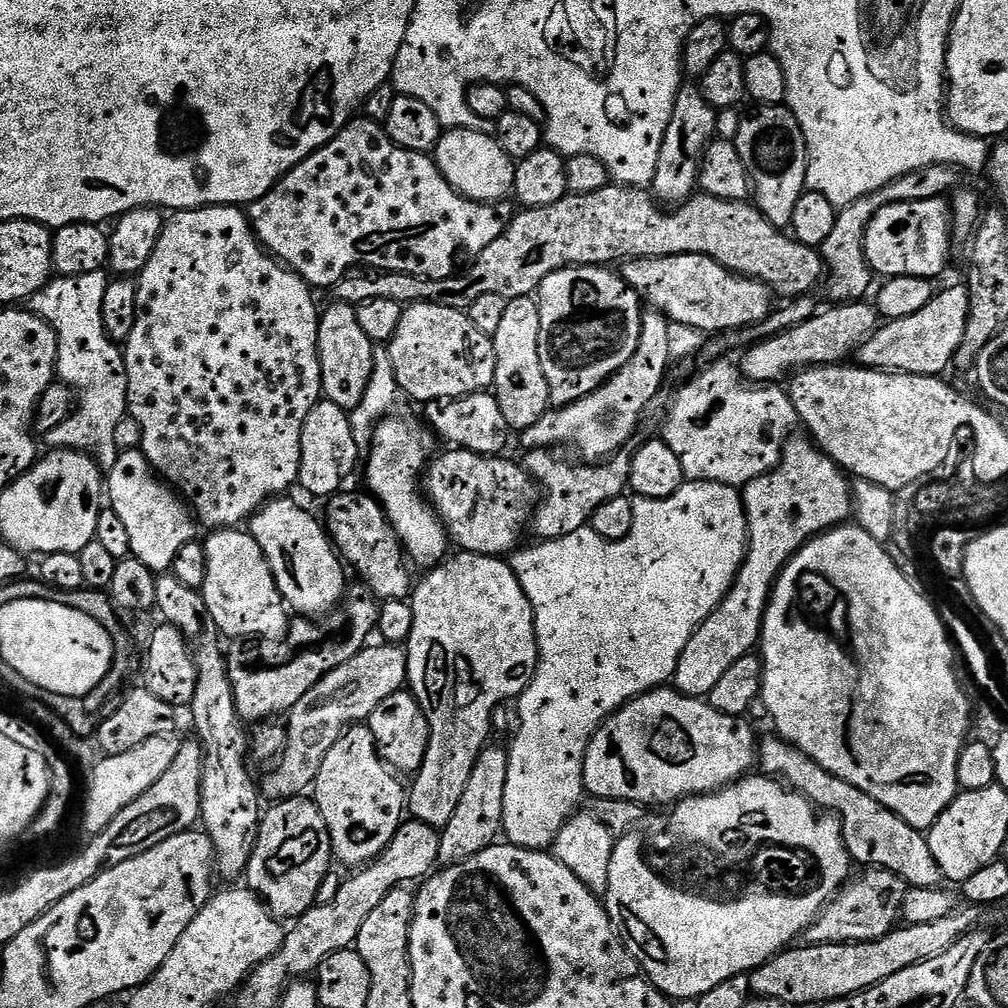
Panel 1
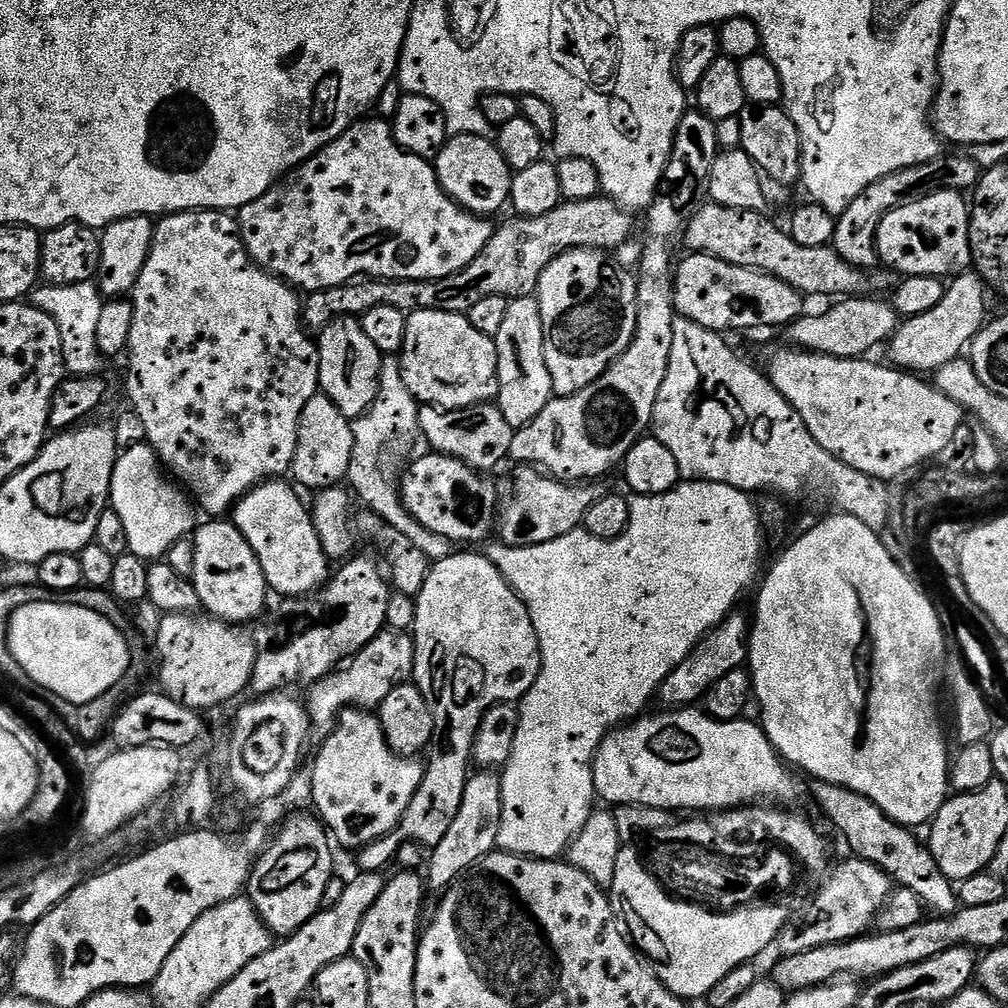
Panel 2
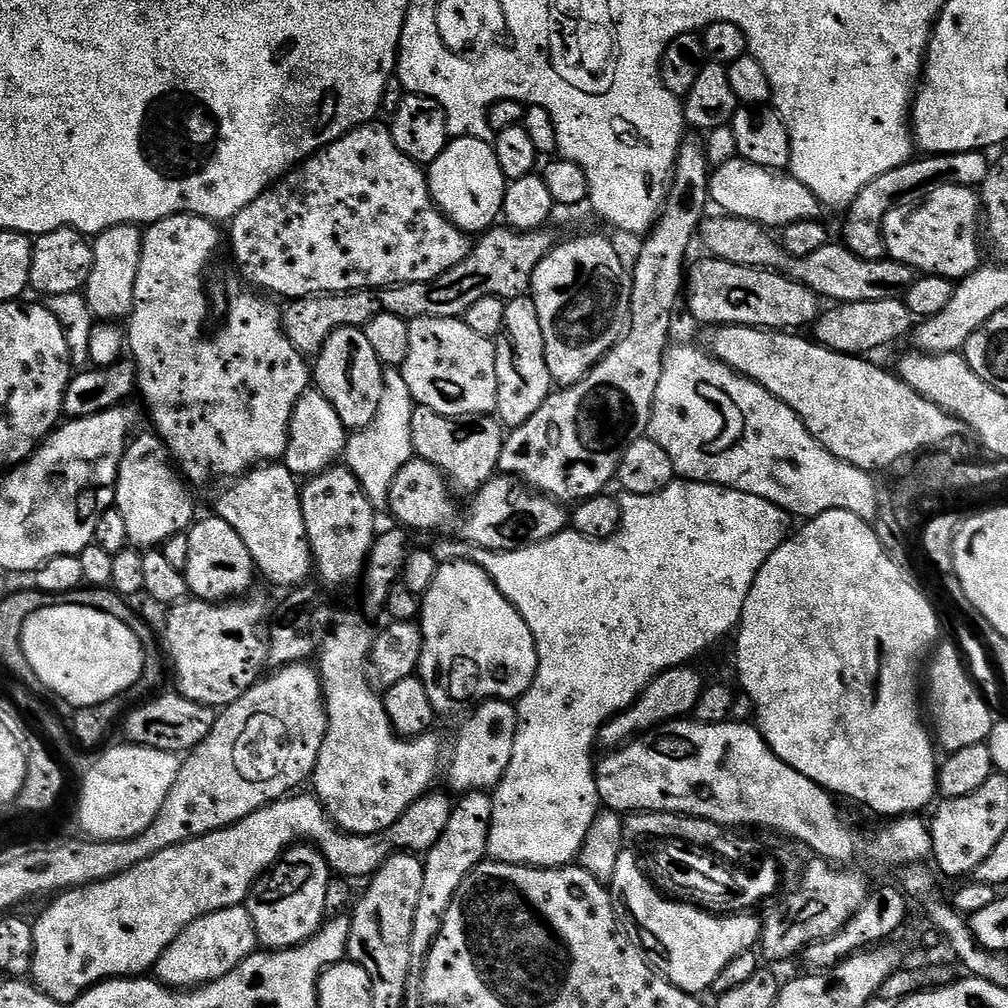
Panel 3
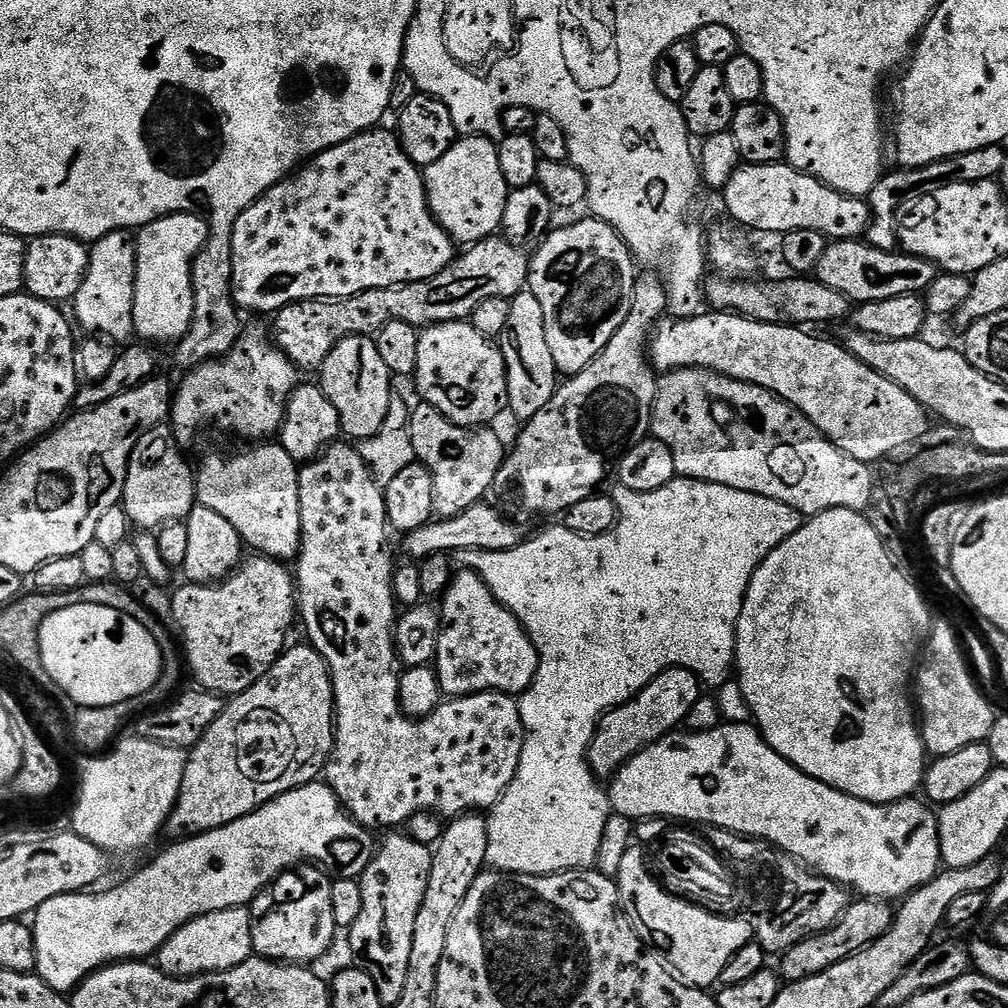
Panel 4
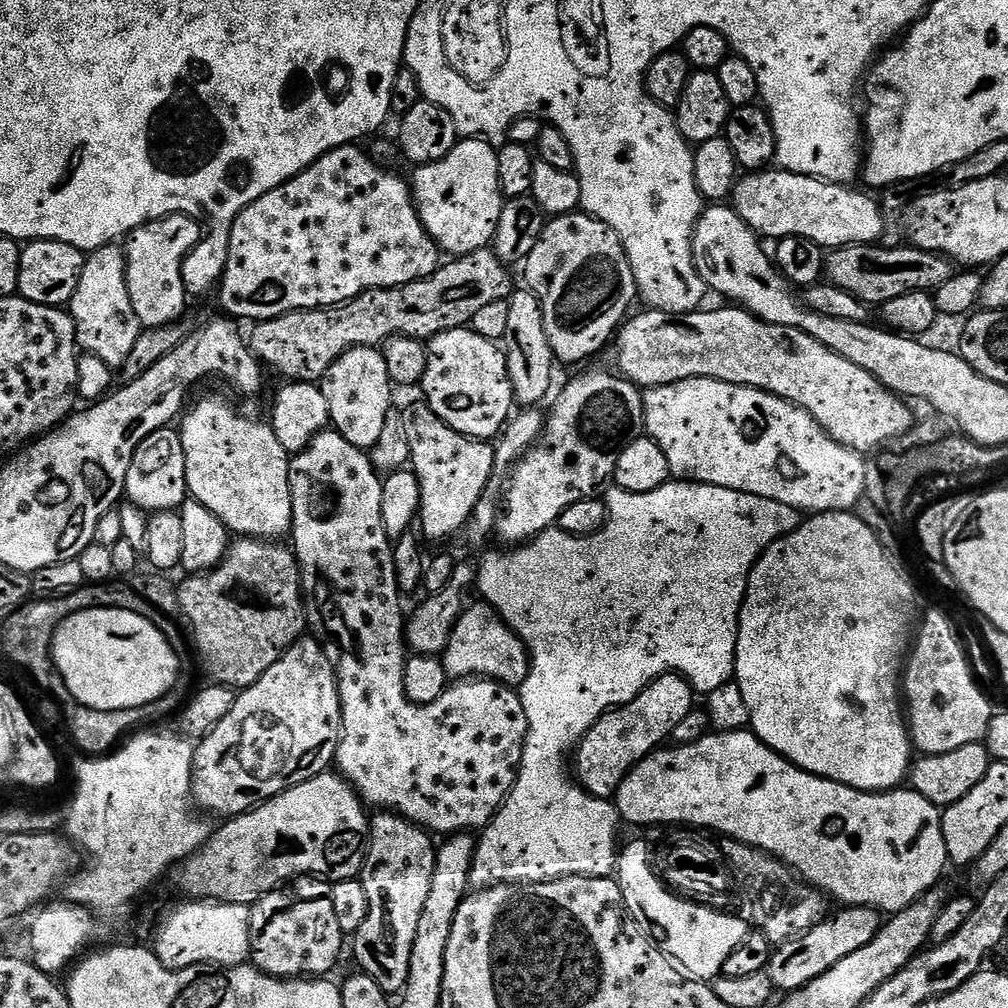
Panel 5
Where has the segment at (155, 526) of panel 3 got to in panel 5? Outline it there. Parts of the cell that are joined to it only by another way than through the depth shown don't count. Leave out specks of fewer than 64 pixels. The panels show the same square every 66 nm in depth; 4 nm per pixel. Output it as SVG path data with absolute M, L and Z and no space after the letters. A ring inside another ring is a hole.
M175 427L159 428L138 446L130 462L124 487L127 499L144 513L175 512L189 499L186 482L186 454L182 450L179 431Z

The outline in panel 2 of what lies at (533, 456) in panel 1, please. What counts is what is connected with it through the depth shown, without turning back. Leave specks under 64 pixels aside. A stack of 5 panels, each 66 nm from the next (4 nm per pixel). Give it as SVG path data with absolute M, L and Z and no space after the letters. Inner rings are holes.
M516 464L514 470L512 493L498 508L498 540L505 548L538 546L542 542L554 542L554 538L562 538L562 534L577 531L583 525L586 510L606 494L606 488L600 482L569 484L555 480L530 464Z

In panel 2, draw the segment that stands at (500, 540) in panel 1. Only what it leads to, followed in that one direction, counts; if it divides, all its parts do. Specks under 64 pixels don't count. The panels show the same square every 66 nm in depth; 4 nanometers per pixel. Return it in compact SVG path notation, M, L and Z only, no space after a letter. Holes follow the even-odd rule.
M431 450L425 453L405 470L404 481L399 481L399 496L405 510L427 530L452 540L456 546L483 545L498 524L495 482L458 458Z

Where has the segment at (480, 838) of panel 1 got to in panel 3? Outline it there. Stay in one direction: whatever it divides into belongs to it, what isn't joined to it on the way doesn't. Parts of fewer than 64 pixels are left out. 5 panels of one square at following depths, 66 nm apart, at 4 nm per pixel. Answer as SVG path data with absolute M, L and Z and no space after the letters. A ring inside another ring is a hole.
M487 791L465 792L455 801L452 813L450 814L450 826L446 826L442 838L438 838L436 845L423 857L424 877L422 878L422 894L418 897L418 910L414 910L414 934L410 934L410 954L413 965L420 966L428 957L446 918L446 912L450 910L450 904L458 894L462 882L470 875L479 864L484 863L488 856L488 835L492 829L492 815L494 806L492 796Z

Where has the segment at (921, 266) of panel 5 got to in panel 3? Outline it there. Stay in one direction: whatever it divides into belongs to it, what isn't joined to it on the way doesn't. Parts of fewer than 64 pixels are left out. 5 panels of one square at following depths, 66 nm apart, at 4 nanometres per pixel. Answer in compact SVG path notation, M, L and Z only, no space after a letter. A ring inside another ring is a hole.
M716 214L716 217L705 219L702 225L702 240L709 248L711 255L718 260L734 262L747 268L775 269L776 264L784 260L783 275L791 280L810 286L817 296L828 302L849 304L850 302L878 302L882 298L901 299L907 293L911 284L918 279L918 273L910 266L897 260L867 260L858 258L856 252L845 248L843 243L830 242L822 246L822 250L808 254L806 258L785 255L778 247L771 231L763 224L755 224L746 218L738 218L727 214ZM777 248L777 249L776 249ZM828 299L828 300L827 300Z

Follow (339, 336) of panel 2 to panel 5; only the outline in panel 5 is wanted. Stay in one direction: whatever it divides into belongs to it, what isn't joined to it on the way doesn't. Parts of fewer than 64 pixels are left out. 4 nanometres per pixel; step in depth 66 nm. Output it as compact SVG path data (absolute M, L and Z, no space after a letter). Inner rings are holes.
M376 346L351 348L338 358L338 362L334 362L334 366L330 366L327 374L319 380L318 386L322 390L322 398L326 398L326 406L330 406L331 427L340 432L342 438L346 438L346 442L365 450L371 450L381 437L388 415L394 408L392 406L394 385L386 370L386 358L383 351Z

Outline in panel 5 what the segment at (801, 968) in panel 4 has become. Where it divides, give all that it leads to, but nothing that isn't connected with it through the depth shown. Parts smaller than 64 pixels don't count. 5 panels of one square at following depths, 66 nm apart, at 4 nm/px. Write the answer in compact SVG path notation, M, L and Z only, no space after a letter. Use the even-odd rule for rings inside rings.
M844 906L836 911L825 916L824 921L818 926L806 930L800 936L795 936L773 951L766 971L777 993L796 992L802 986L814 982L814 978L838 966L842 958L850 958L854 950L862 950L862 946L874 942L874 938L880 933L882 916L875 908Z

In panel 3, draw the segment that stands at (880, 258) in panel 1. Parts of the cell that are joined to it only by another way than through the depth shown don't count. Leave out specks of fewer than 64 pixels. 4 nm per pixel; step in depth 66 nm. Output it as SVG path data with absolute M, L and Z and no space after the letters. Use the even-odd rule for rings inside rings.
M942 186L919 202L901 202L884 219L887 259L910 266L918 274L944 276L959 282L981 267L982 205L971 188Z

